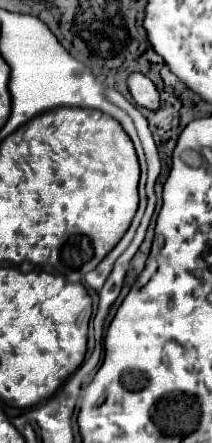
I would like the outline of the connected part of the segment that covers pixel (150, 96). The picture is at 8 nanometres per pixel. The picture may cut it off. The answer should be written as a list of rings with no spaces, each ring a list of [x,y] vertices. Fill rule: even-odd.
[[[143,74],[131,76],[131,80],[127,80],[127,84],[129,84],[129,92],[131,92],[133,100],[139,106],[149,108],[149,110],[159,108],[159,92],[157,92],[155,84],[149,78],[145,78]]]

